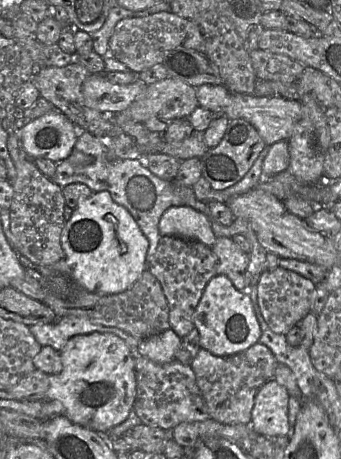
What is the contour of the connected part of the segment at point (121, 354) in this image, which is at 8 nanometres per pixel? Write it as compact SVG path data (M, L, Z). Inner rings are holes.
M92 332L69 339L60 351L60 359L61 371L49 375L45 399L58 402L62 406L62 415L72 422L109 435L110 430L123 423L134 408L137 379L133 352L126 342L115 334Z

